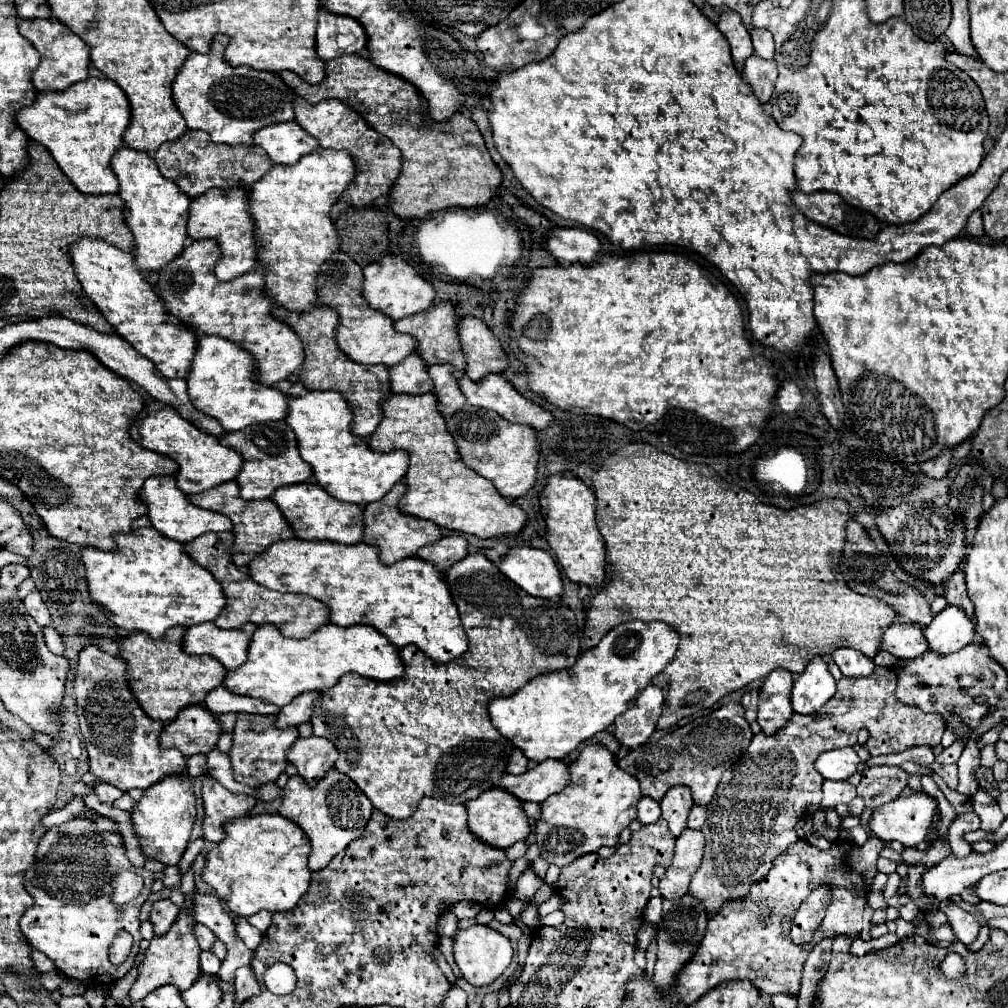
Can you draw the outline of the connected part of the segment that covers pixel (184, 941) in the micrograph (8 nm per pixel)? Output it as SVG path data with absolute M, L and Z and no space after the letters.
M193 894L185 898L187 910L177 916L177 920L169 928L169 932L165 936L155 936L151 940L149 948L145 950L143 962L139 966L139 976L137 976L137 980L133 982L133 986L129 990L129 1000L131 1002L143 1000L145 994L149 994L155 988L165 986L165 984L173 984L173 986L177 986L183 992L183 990L187 990L197 980L197 976L201 972L201 966L199 966L199 952L201 952L201 948L199 948L199 944L197 944L197 940L193 936L193 930L191 930L191 926L195 922L191 900L193 900Z

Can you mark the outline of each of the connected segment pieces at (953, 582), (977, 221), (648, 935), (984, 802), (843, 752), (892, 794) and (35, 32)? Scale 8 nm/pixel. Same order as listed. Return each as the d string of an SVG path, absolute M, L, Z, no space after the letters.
M961 570L955 572L951 576L951 580L947 580L947 584L945 584L945 598L947 598L947 604L949 606L961 608L969 618L973 618L973 602L967 596L965 576L963 576Z
M977 210L977 212L973 212L971 216L969 216L969 220L967 220L967 226L965 226L965 232L967 232L967 236L971 236L971 238L981 238L985 232L983 232L983 220L981 220L981 212Z
M643 922L641 928L637 930L637 946L649 946L653 936L655 936L655 930L647 922Z
M977 790L977 794L971 796L971 804L973 804L973 812L981 820L981 830L985 832L995 832L1005 820L997 800L985 790Z
M853 748L829 750L815 760L815 768L825 780L847 780L857 772L857 764L859 756Z
M873 766L863 772L857 796L865 800L867 808L877 808L885 802L893 802L907 784L909 774L899 766Z
M21 20L19 32L41 54L41 62L31 76L31 82L37 90L65 90L71 84L87 78L89 46L75 32L71 32L65 24L57 20Z

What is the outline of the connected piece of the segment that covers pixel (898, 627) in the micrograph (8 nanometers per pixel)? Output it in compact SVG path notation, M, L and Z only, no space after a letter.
M893 622L881 640L879 650L885 650L901 660L909 660L927 652L927 642L923 638L923 626Z

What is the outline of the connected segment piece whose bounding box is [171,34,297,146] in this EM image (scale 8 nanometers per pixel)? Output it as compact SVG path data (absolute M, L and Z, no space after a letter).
M217 34L211 40L211 48L209 48L207 54L191 52L187 56L187 60L179 68L177 78L173 82L173 88L171 88L173 90L173 102L175 102L177 110L183 114L183 118L187 122L187 128L207 132L213 142L233 144L233 146L237 146L237 144L253 144L253 134L259 128L293 120L293 100L297 96L273 72L255 72L253 68L247 68L247 66L237 66L237 68L229 66L223 60L223 52L225 52L227 44L229 44L227 36Z

